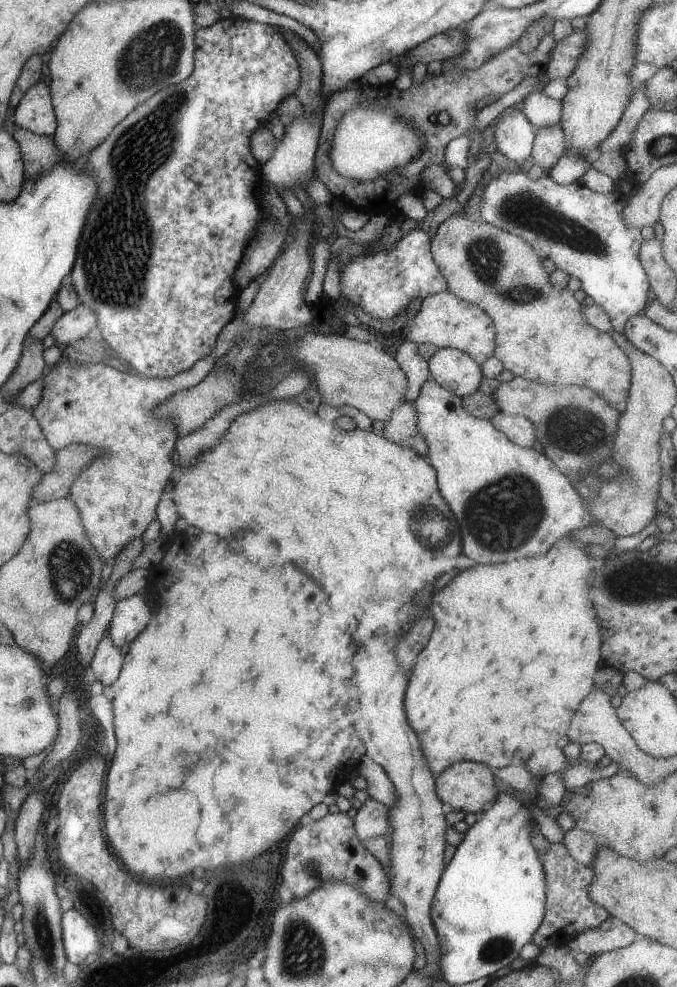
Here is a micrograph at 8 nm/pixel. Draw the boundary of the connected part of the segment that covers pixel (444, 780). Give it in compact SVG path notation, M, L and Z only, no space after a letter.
M476 761L451 764L435 777L435 789L448 809L465 810L467 814L486 810L499 792L493 770Z

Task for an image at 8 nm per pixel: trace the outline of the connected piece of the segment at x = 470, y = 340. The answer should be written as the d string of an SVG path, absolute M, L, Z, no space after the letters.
M448 290L438 294L433 294L432 296L427 296L422 300L418 314L416 314L410 322L407 321L408 320L405 321L405 324L401 329L403 334L402 337L406 341L417 342L419 345L422 343L433 344L439 349L443 349L444 347L458 349L469 354L472 358L476 358L478 354L487 356L487 358L495 356L494 321L479 306L473 305L471 302L457 297Z

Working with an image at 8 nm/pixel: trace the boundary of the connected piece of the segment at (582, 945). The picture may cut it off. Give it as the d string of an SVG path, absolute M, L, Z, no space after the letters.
M617 921L613 927L606 931L600 929L600 927L583 930L566 945L570 949L580 950L591 956L597 956L628 946L638 938L638 934L631 926Z

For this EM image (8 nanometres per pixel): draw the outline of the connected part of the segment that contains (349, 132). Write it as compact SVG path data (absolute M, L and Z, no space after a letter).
M358 106L340 119L330 151L336 172L357 181L386 174L389 170L408 164L421 155L425 138L404 116L394 115L388 108L376 111L373 107Z

